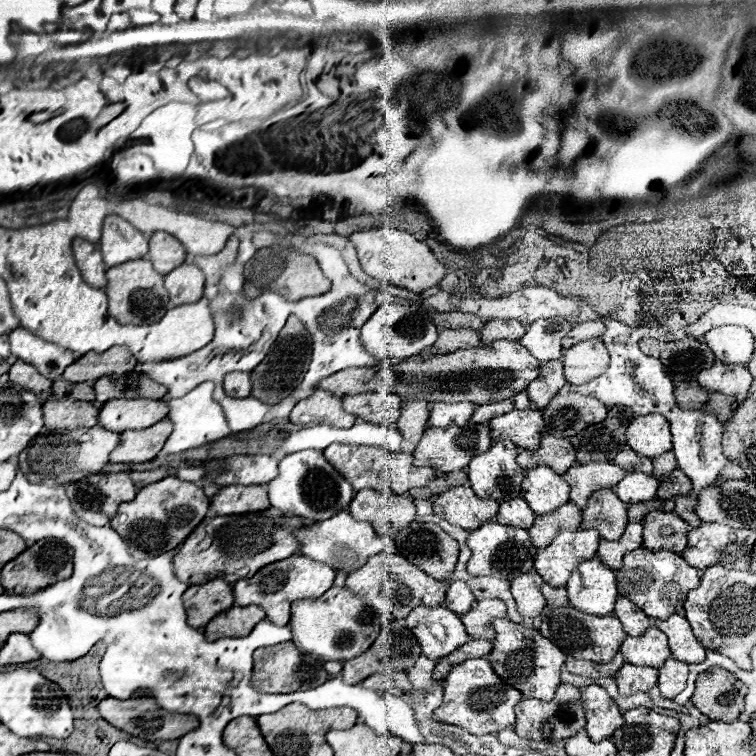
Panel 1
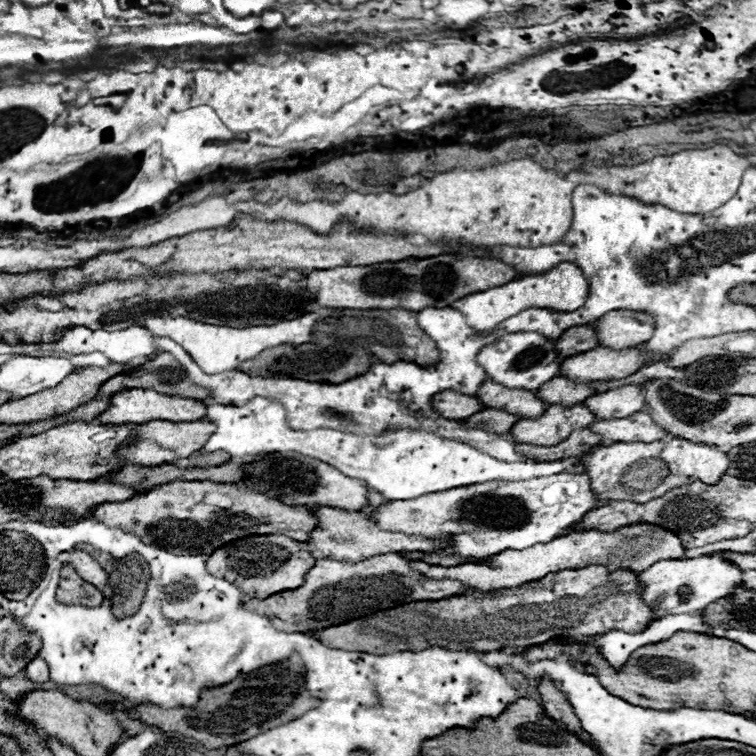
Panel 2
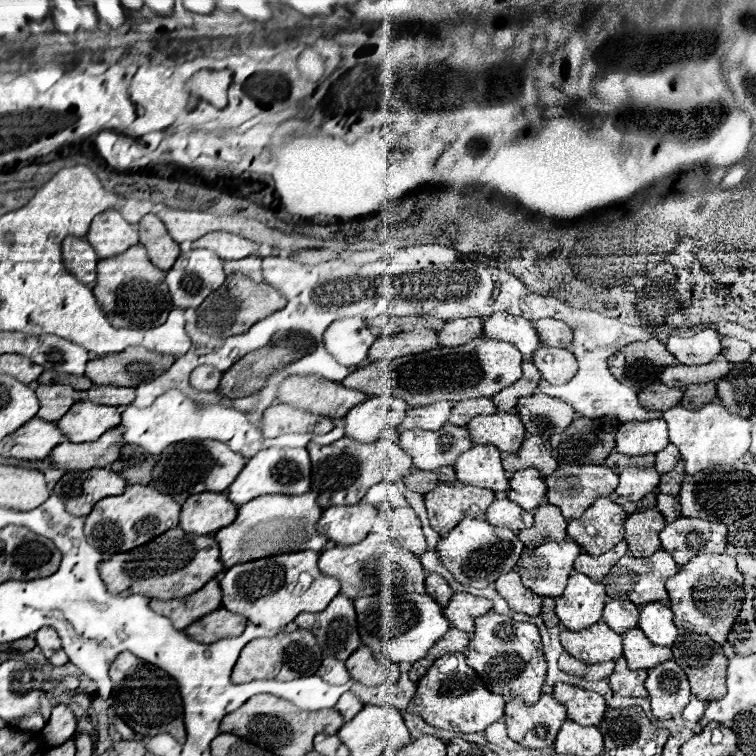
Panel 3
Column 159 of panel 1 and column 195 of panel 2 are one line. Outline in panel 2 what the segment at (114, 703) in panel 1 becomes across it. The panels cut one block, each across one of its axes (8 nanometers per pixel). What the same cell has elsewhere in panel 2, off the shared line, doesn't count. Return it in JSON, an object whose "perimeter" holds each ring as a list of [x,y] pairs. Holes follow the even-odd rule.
{"perimeter":[[[294,652],[288,660],[262,666],[254,672],[234,678],[224,686],[204,692],[194,708],[180,706],[164,710],[156,704],[140,704],[130,706],[128,716],[148,726],[156,726],[162,732],[178,732],[186,738],[194,738],[206,748],[224,748],[236,746],[266,730],[298,720],[304,712],[316,708],[318,704],[320,700],[310,696],[306,690],[306,668],[300,656]]]}

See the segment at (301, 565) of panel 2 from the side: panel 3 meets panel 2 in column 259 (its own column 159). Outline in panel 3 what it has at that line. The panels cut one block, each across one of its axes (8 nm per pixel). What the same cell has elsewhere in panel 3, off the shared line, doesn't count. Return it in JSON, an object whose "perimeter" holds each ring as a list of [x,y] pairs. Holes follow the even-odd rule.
{"perimeter":[[[172,528],[156,536],[152,542],[146,542],[144,546],[132,548],[124,554],[116,554],[108,562],[100,564],[100,576],[108,592],[118,596],[144,594],[158,600],[184,598],[200,590],[204,582],[212,580],[222,570],[224,568],[220,562],[220,550],[216,546],[216,540],[212,538],[212,532],[188,534],[182,528]]]}

